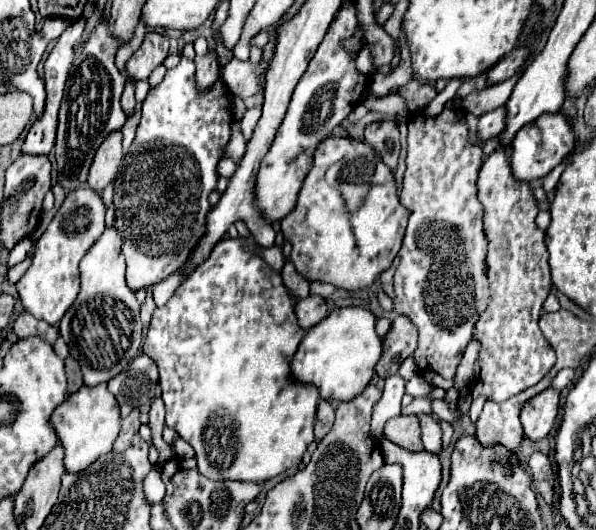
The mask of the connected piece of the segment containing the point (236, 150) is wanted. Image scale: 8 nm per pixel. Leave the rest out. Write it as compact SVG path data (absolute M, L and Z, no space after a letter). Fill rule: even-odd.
M232 125L230 139L228 139L228 143L226 143L222 149L224 149L224 151L222 151L222 157L228 157L228 159L232 159L236 164L240 162L244 151L246 151L246 139L244 139L240 127L234 127L234 125Z

